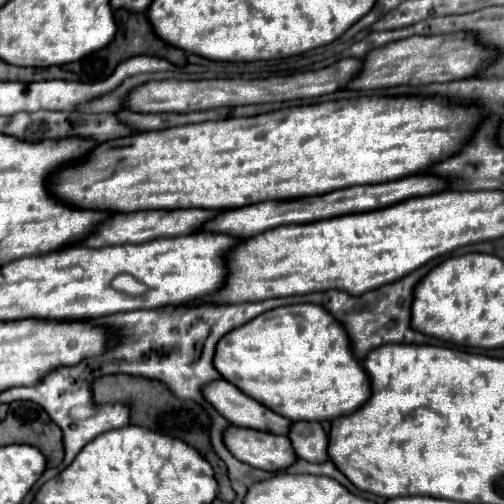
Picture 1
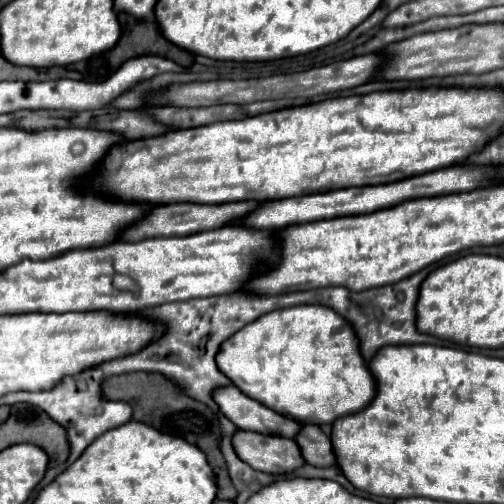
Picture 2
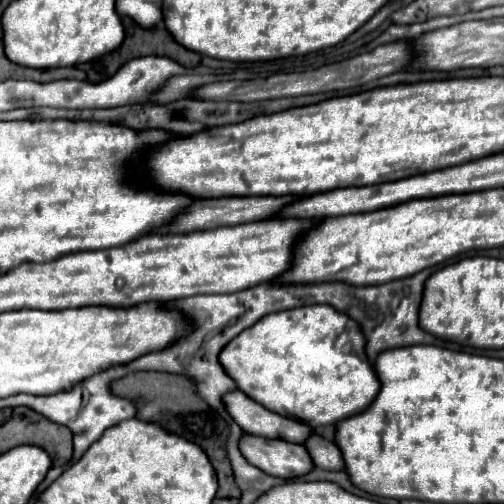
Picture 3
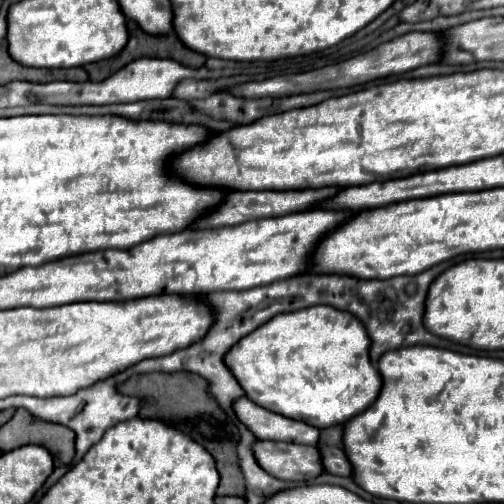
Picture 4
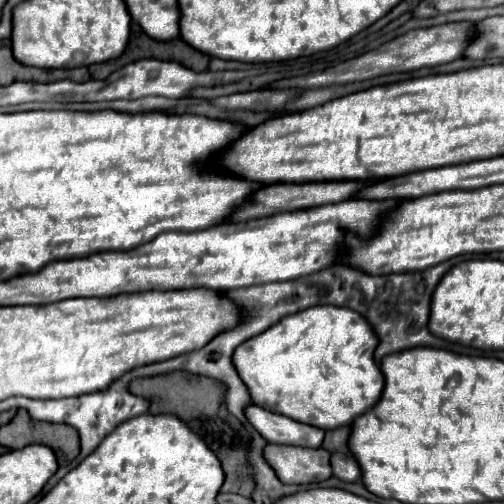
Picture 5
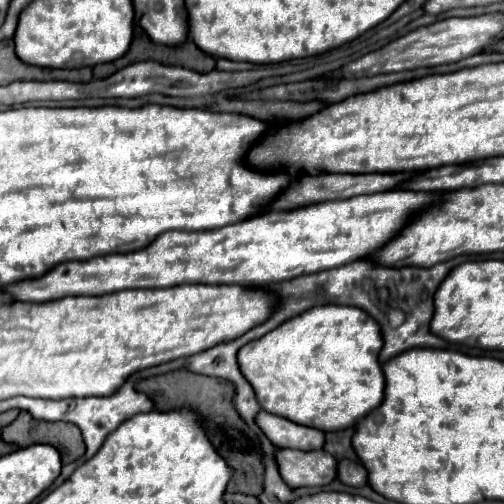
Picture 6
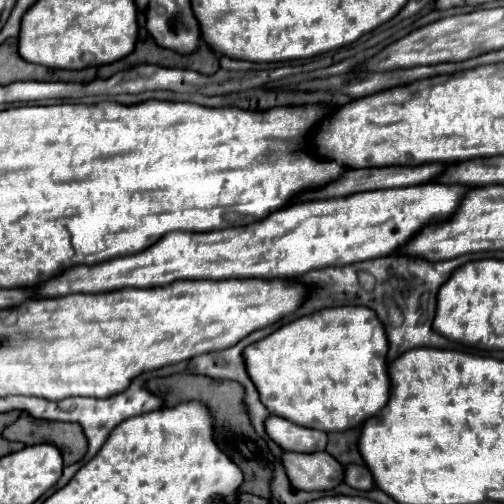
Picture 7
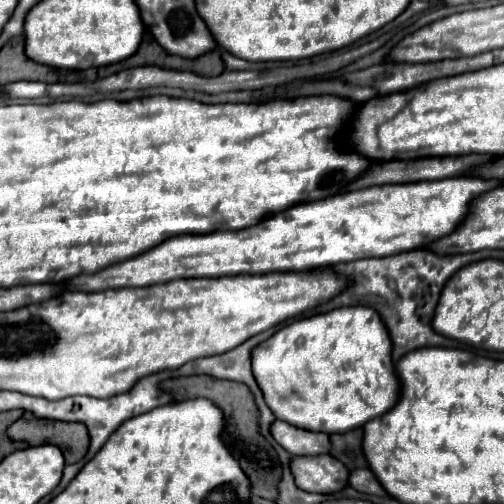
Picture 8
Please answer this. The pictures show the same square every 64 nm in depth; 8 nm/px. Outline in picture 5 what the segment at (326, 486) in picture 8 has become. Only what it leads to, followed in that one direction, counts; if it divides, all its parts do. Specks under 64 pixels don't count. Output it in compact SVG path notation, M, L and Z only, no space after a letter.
M266 444L264 460L284 484L314 484L332 476L330 452L324 448L288 448Z

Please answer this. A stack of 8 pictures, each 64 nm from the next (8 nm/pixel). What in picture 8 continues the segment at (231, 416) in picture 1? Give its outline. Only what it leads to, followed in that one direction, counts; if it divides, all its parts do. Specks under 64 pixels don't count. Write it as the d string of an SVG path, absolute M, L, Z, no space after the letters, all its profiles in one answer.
M282 420L272 422L270 434L292 456L316 456L316 454L328 454L328 450L330 450L328 434L308 432L308 430L296 428L288 422L282 422Z

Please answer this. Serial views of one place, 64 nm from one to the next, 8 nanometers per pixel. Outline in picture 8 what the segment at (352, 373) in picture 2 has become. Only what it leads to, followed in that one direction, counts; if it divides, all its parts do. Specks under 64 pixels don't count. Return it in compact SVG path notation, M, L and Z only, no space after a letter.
M344 306L344 308L336 308L336 310L330 310L330 312L324 312L324 314L316 314L316 316L310 316L310 318L302 318L302 320L296 320L288 326L284 326L282 330L278 330L274 336L270 336L266 342L258 344L254 350L252 350L252 372L254 372L254 378L264 394L264 400L268 404L268 408L272 410L272 414L288 424L296 424L296 428L308 428L308 430L314 430L314 432L328 432L328 434L334 434L334 432L350 432L354 428L362 428L368 420L388 412L396 400L398 400L398 378L394 374L394 364L392 364L392 358L390 358L390 350L392 350L392 342L388 338L388 330L384 328L384 322L380 320L378 312L374 308L368 308L368 306Z

